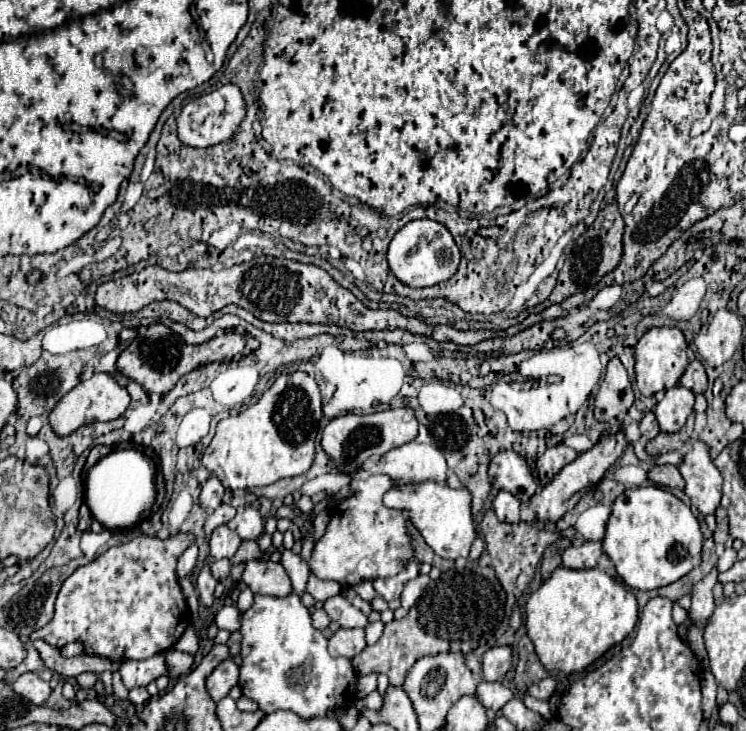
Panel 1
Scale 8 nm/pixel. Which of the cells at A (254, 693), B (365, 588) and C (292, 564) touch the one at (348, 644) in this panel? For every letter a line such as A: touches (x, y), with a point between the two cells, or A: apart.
A: touches (334, 655)
B: apart
C: apart

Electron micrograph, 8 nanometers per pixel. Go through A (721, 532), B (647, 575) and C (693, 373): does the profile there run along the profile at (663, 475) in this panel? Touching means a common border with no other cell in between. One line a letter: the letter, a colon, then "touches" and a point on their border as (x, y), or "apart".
A: apart
B: touches (659, 486)
C: apart

